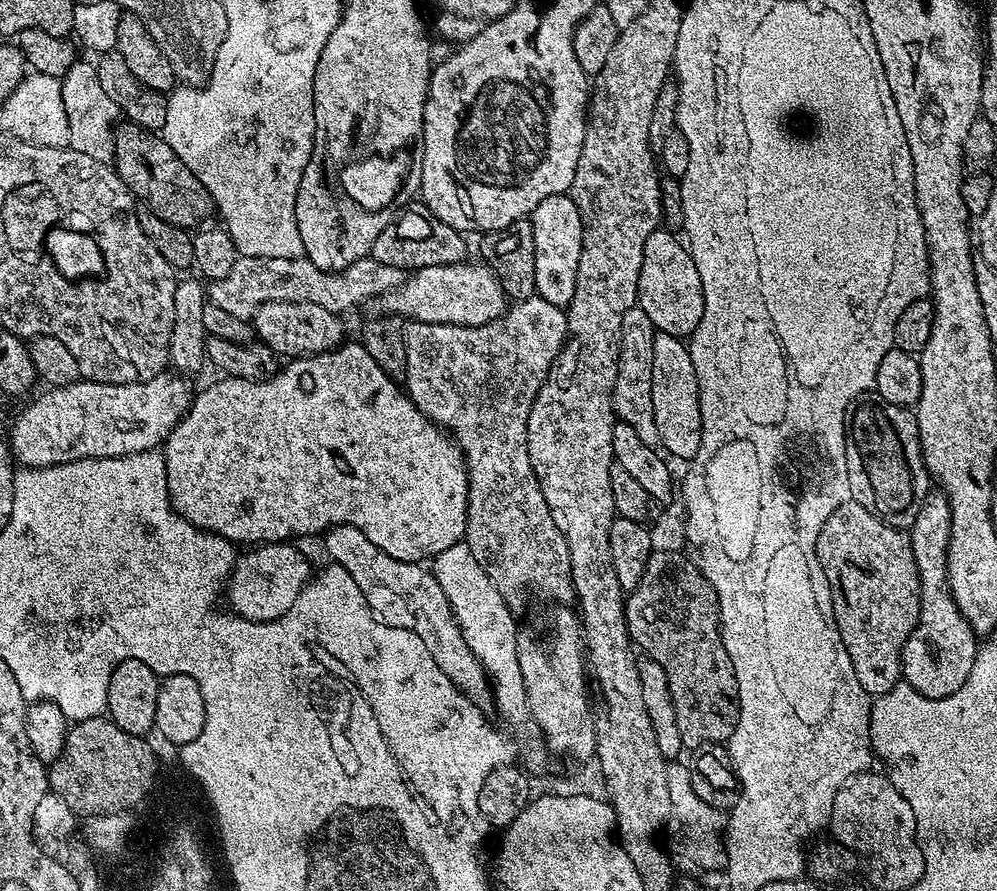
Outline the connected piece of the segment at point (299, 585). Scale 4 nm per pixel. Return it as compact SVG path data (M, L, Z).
M292 542L261 544L239 557L226 585L226 604L243 620L277 620L304 593L313 579L312 564Z

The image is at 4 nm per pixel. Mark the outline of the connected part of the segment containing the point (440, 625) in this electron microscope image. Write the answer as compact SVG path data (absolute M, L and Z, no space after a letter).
M338 524L323 533L322 540L324 540L324 548L328 551L329 558L332 559L329 561L333 565L344 568L350 574L350 578L354 578L358 590L362 590L362 594L377 620L383 620L384 624L391 628L401 628L410 630L410 634L418 634L418 638L422 638L422 642L426 642L438 670L442 674L446 674L446 678L450 678L450 682L454 682L457 693L463 694L473 705L480 706L479 704L488 703L491 705L493 703L494 691L488 673L484 671L479 658L471 652L463 640L462 630L459 628L455 614L452 613L451 604L447 601L446 594L442 592L442 588L431 570L423 563L411 564L402 562L398 558L390 558L390 554L378 550L378 546L374 546L374 542L370 542L370 538L366 538L366 534L362 534L362 530L358 530L354 526Z

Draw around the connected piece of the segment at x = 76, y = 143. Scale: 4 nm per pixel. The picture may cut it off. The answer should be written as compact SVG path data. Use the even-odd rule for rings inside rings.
M77 59L60 80L60 89L62 102L66 106L66 118L70 122L68 147L78 150L78 154L90 154L90 158L108 164L114 154L114 129L122 113L120 107L106 95L106 90L102 90L95 63L91 59Z

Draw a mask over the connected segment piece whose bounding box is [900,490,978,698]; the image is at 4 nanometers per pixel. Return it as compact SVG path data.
M929 490L918 509L918 518L914 518L910 529L914 566L918 566L920 579L920 613L918 622L900 652L903 683L909 684L926 698L946 698L961 688L966 678L970 678L970 670L978 651L976 631L970 622L966 622L966 618L962 618L948 588L948 543L951 529L947 496L939 490Z

